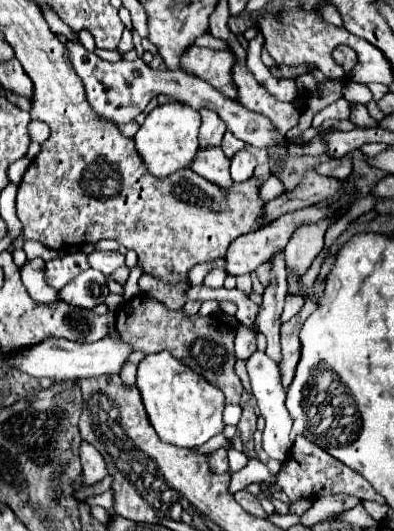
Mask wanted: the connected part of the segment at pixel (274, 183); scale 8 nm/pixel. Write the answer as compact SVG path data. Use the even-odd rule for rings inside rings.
M270 176L268 182L260 188L260 200L262 200L262 202L268 202L268 200L280 196L282 190L284 190L284 184L282 184L278 178L272 178L272 176Z

